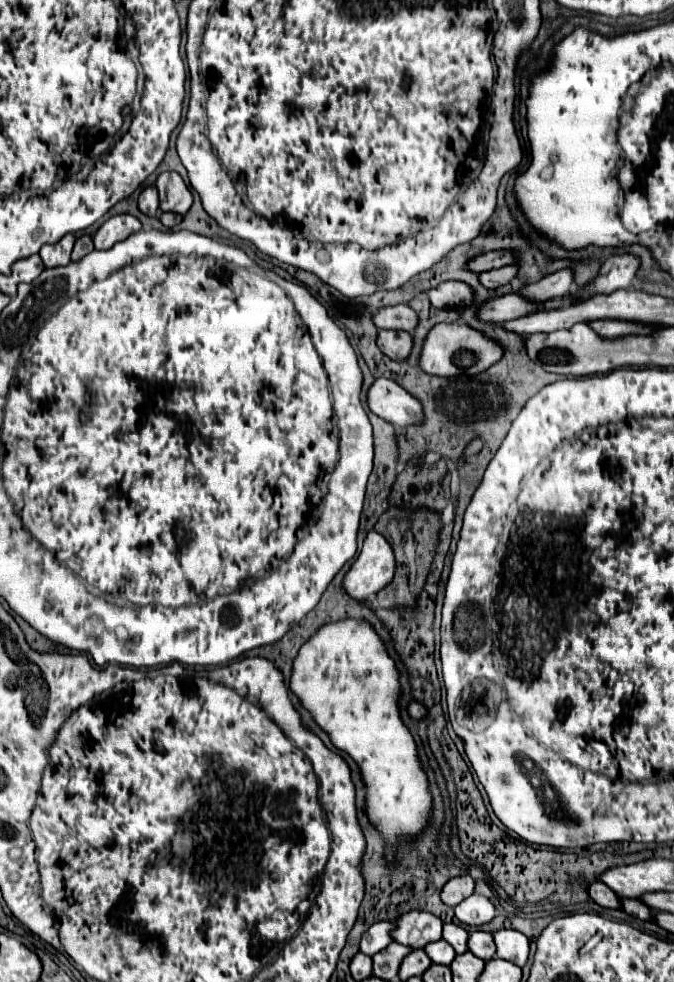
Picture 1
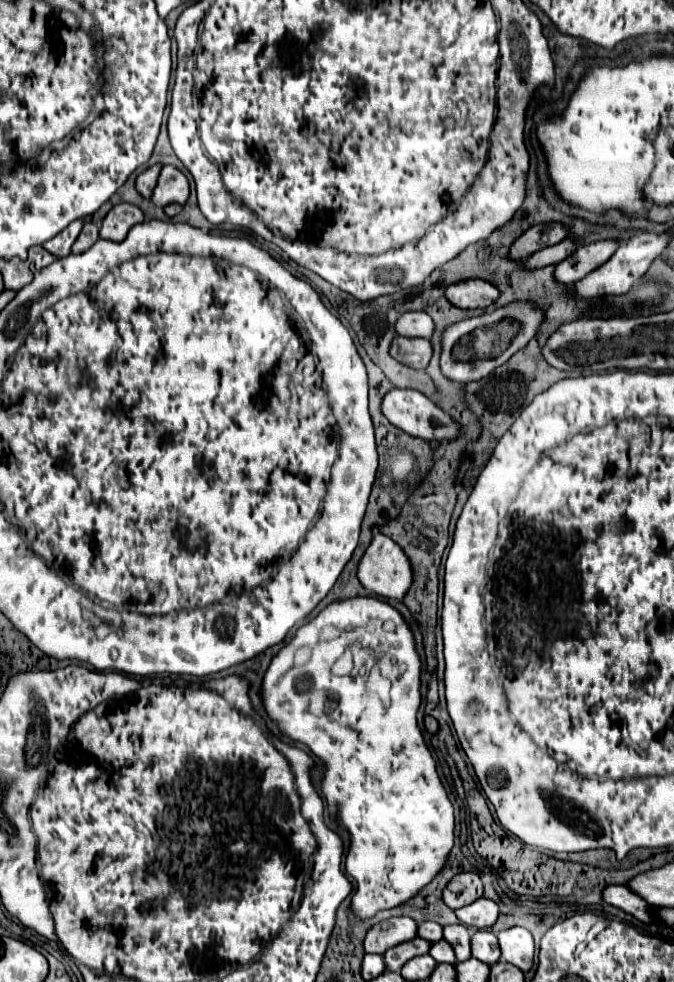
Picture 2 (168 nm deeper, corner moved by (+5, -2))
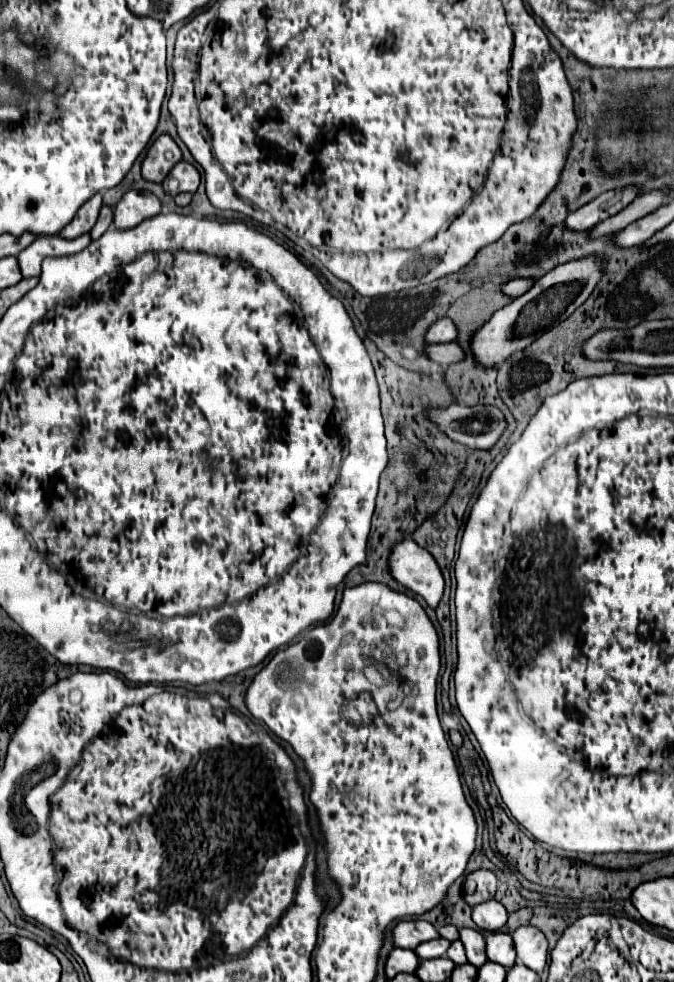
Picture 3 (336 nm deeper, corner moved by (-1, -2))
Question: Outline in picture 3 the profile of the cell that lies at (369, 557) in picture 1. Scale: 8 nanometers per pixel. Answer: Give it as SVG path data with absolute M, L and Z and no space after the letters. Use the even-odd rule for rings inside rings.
M405 538L393 548L389 568L399 584L419 594L431 608L437 608L445 580L437 560L425 548L421 548L415 540Z

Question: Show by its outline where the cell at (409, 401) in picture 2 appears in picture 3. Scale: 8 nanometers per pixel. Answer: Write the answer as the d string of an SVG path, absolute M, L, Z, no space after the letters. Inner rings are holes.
M459 406L429 410L429 418L453 440L467 448L489 450L507 428L507 420L497 406Z

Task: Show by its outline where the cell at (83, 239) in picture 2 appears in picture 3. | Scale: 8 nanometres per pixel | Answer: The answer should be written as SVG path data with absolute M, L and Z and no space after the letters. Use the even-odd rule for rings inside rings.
M103 206L101 212L99 212L99 218L97 218L97 224L91 230L91 238L97 240L103 232L107 232L111 222L113 222L113 208L111 206Z

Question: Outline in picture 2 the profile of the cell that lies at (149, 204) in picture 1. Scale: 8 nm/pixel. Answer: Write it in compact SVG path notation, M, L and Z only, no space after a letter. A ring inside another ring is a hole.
M157 164L157 166L145 170L143 174L137 176L137 192L139 192L143 198L147 198L147 200L151 198L151 192L153 192L153 188L155 188L155 182L157 182L157 176L159 176L159 170L161 170L161 166Z

